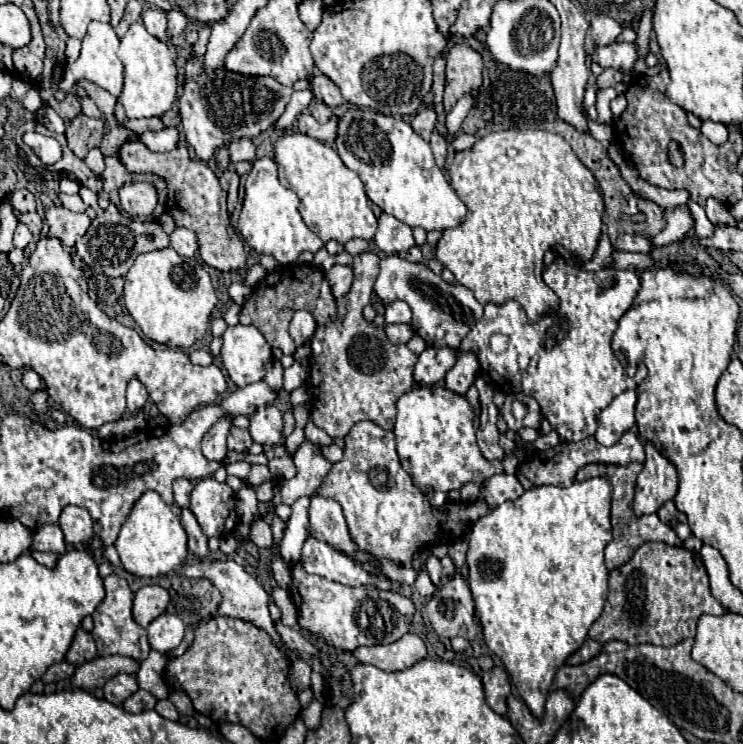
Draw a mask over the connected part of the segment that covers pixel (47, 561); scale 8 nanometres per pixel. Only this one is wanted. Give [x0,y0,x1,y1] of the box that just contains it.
[31,550,59,568]

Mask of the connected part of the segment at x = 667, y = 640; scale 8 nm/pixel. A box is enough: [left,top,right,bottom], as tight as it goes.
[589,542,727,646]

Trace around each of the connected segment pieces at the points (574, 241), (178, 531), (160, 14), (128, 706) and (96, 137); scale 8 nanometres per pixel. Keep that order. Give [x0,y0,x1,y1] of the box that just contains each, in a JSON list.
[[435,130,603,322],[115,492,187,578],[141,8,167,42],[123,690,155,714],[65,114,103,158]]

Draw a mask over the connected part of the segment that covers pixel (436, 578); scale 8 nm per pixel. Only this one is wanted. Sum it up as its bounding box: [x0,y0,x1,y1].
[427,556,442,586]

